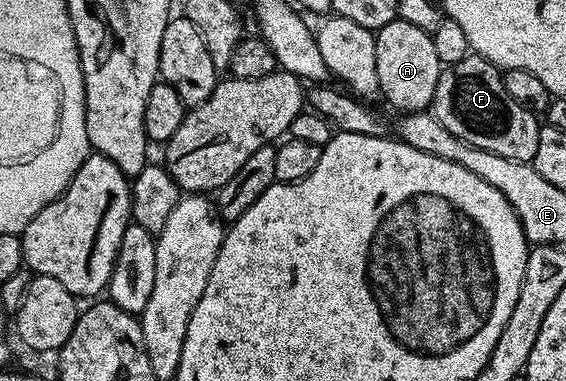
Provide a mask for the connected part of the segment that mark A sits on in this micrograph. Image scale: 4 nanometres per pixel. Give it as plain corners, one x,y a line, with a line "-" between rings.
395,18
383,28
377,29
374,41
381,99
399,108
402,114
427,111
434,103
436,82
444,67
436,58
436,46
432,46
431,33
420,30
420,26
412,26
412,22

